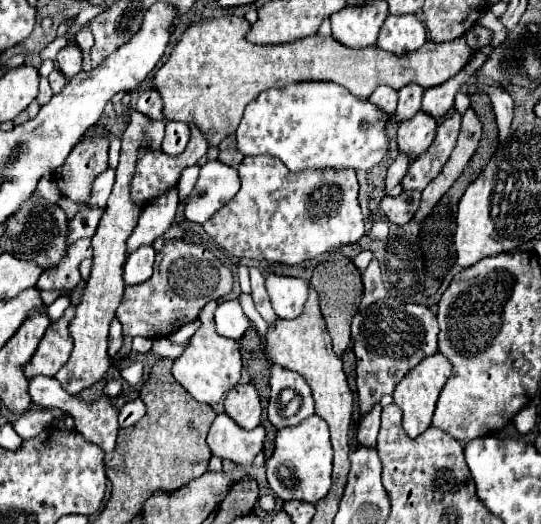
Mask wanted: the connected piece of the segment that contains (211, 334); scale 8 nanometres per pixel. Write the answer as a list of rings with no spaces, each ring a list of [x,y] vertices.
[[[217,300],[207,302],[201,309],[198,319],[201,320],[201,330],[189,340],[189,346],[183,350],[179,358],[173,360],[173,378],[197,400],[203,404],[217,404],[241,378],[241,354],[239,344],[231,338],[219,336],[213,328],[213,317]]]

